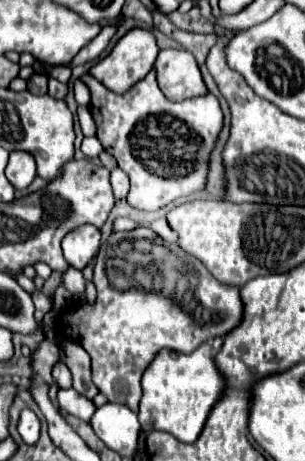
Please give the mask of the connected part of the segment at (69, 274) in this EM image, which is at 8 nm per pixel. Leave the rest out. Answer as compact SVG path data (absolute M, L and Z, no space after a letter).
M72 267L64 273L62 283L64 283L64 287L66 287L68 293L72 293L72 287L86 287L86 285L84 285L84 275L82 275L82 271L76 271L76 269L72 269Z

